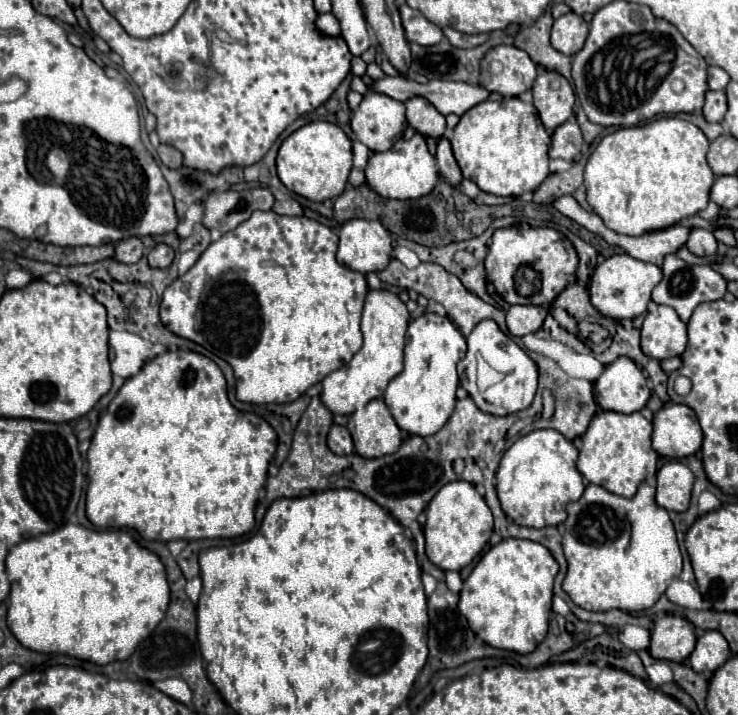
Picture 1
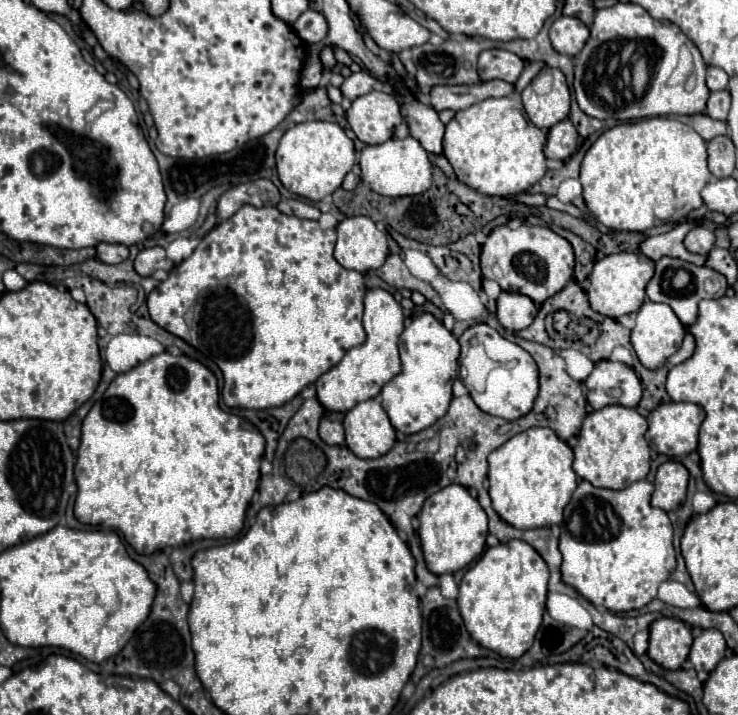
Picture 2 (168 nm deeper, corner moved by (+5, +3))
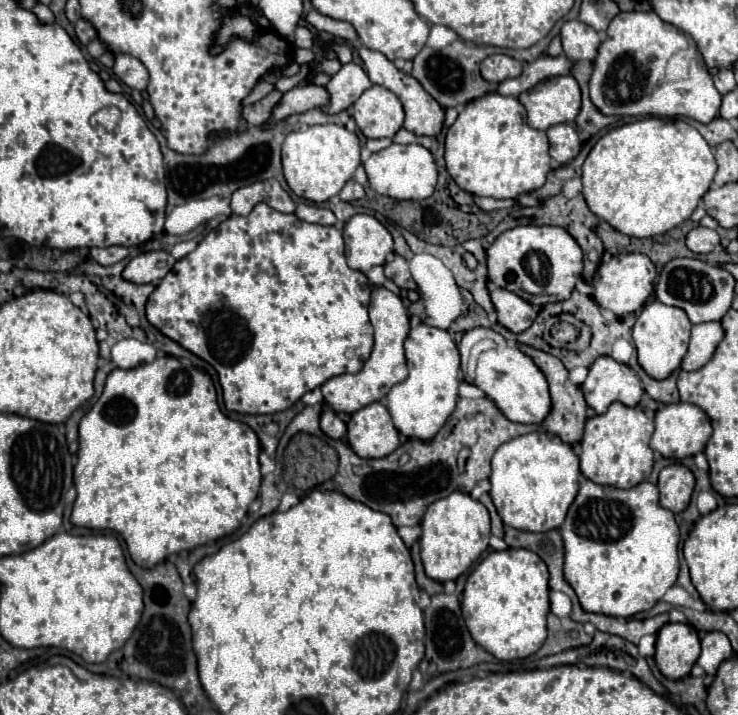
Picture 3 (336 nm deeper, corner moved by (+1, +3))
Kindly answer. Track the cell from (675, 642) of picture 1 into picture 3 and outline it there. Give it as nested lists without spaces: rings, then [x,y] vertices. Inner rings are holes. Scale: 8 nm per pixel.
[[[666,624],[656,640],[656,664],[668,680],[682,680],[690,674],[700,654],[698,632],[690,624]]]

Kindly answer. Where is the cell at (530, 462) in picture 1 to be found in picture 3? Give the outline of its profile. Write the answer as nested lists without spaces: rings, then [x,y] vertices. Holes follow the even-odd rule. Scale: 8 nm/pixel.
[[[532,432],[502,444],[492,458],[492,476],[490,476],[490,484],[492,484],[490,498],[502,522],[506,526],[512,526],[516,530],[526,530],[526,532],[548,532],[548,530],[560,528],[566,518],[568,506],[574,502],[578,494],[578,478],[580,478],[578,464],[580,464],[578,456],[556,434]]]

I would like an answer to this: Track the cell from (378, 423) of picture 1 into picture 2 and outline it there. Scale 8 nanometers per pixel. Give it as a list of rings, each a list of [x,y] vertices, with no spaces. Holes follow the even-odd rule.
[[[364,400],[344,418],[346,446],[358,458],[380,458],[396,444],[396,430],[378,400]]]

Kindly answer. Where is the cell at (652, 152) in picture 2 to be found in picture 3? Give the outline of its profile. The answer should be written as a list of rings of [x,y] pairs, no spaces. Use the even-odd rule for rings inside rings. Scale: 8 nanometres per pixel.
[[[647,116],[606,132],[594,144],[582,164],[582,194],[590,212],[606,220],[618,232],[634,238],[648,238],[664,234],[680,222],[688,220],[700,198],[708,192],[714,174],[716,162],[712,148],[694,126],[680,118],[670,120]]]

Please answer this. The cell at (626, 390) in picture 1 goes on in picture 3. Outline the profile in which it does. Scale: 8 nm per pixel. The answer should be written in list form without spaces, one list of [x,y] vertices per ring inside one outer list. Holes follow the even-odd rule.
[[[600,356],[580,386],[584,388],[586,404],[596,412],[604,414],[612,402],[622,402],[624,406],[638,406],[644,394],[638,376],[626,366],[610,356]]]

